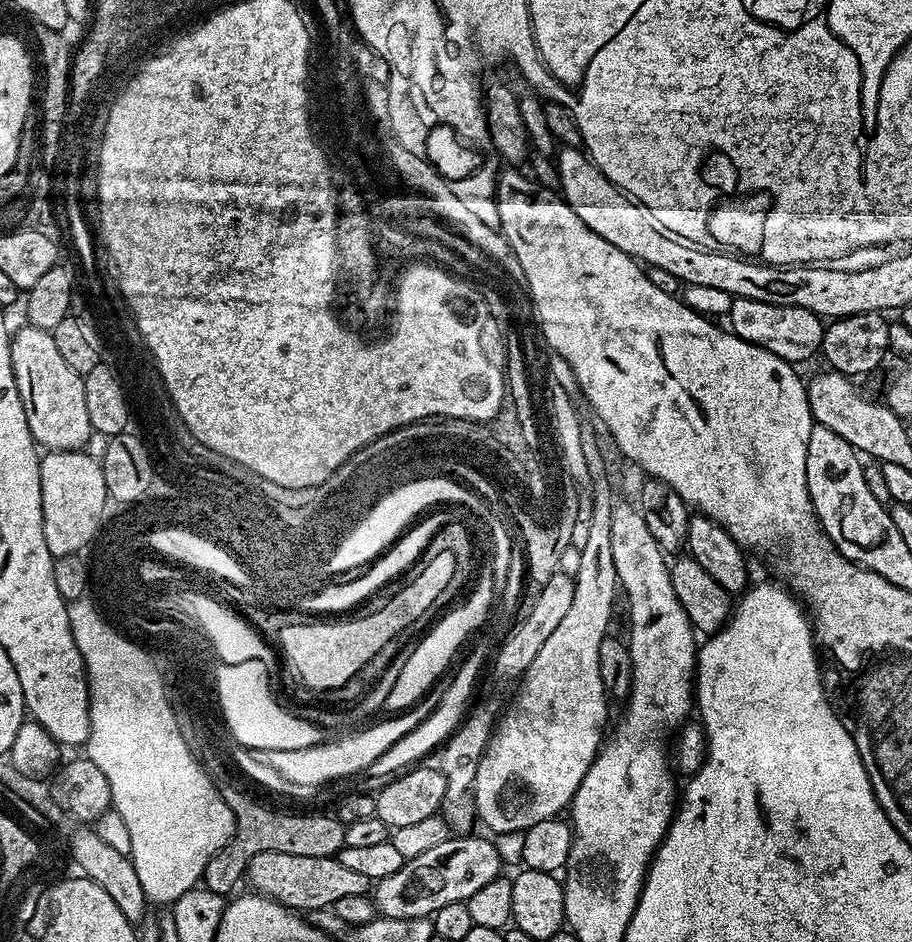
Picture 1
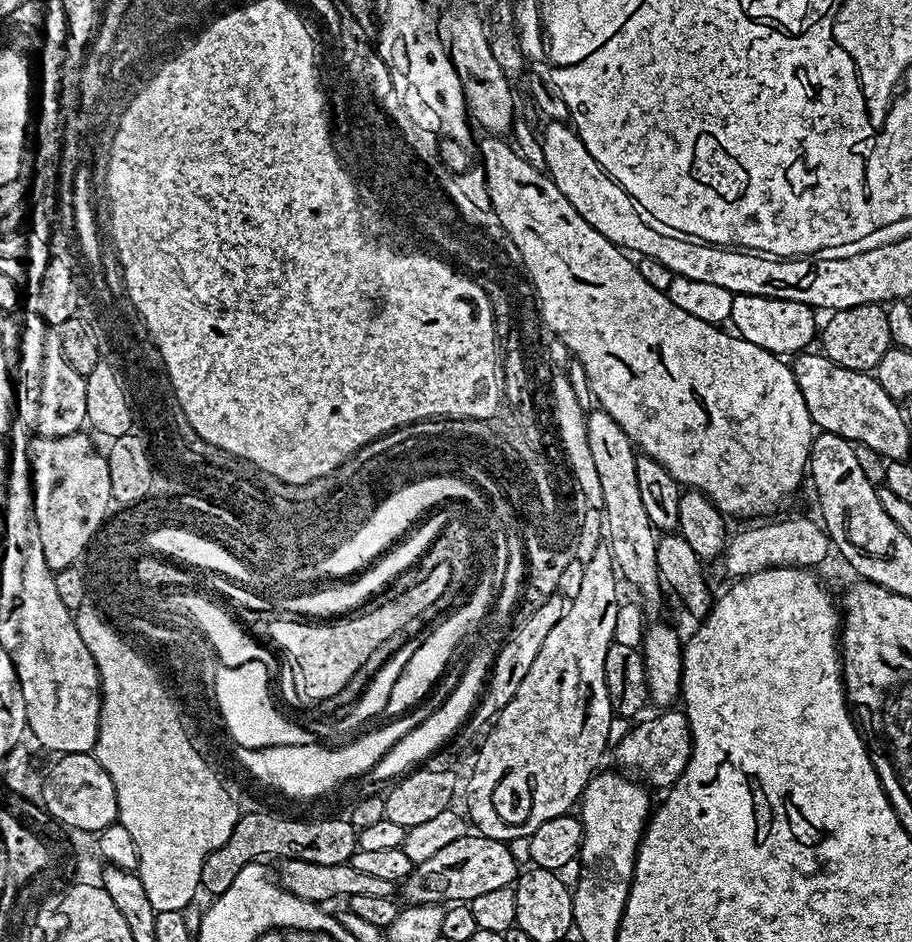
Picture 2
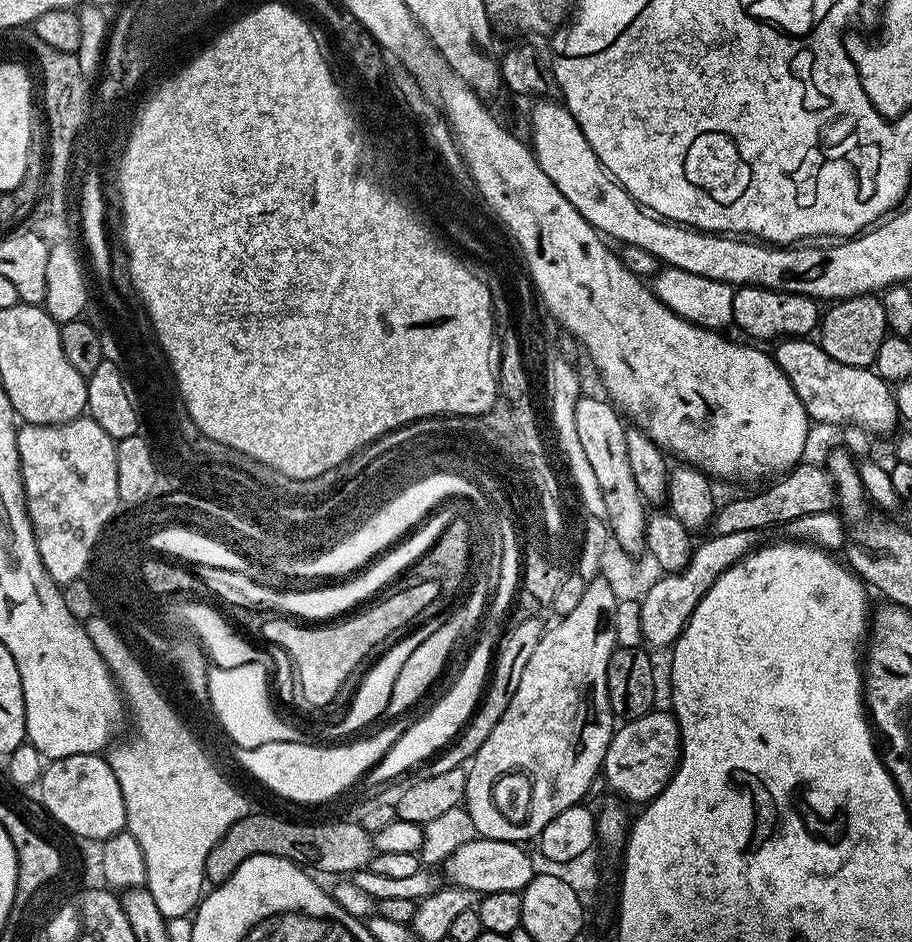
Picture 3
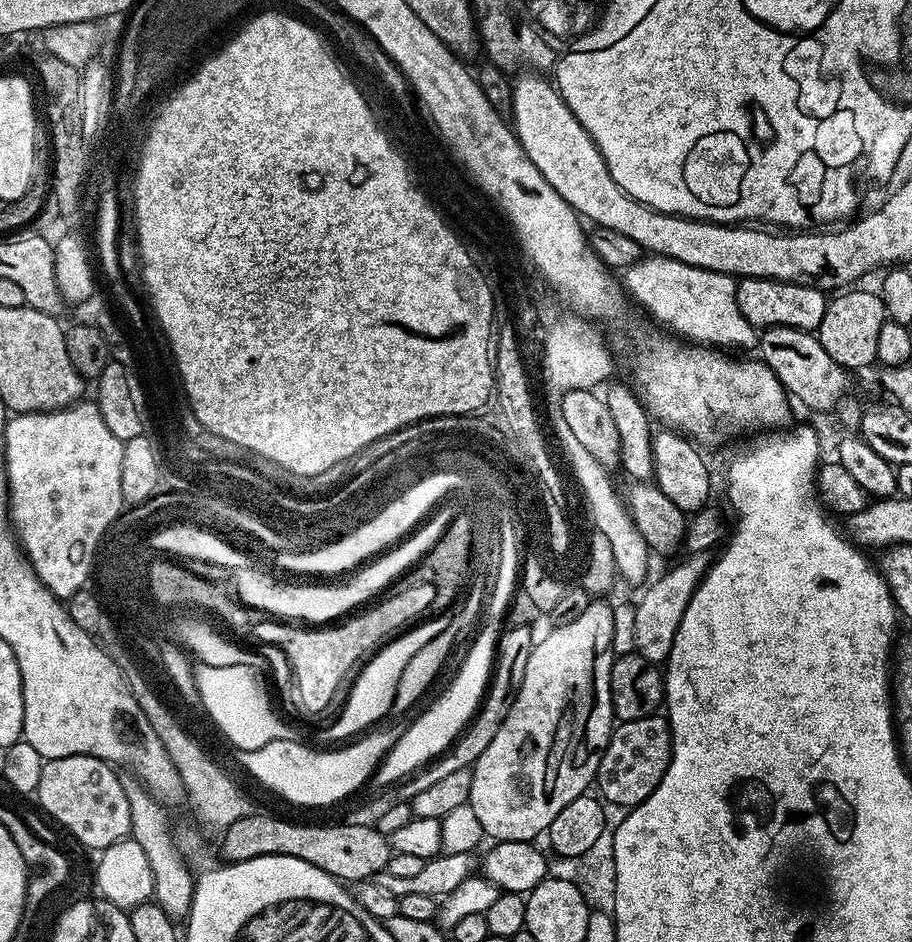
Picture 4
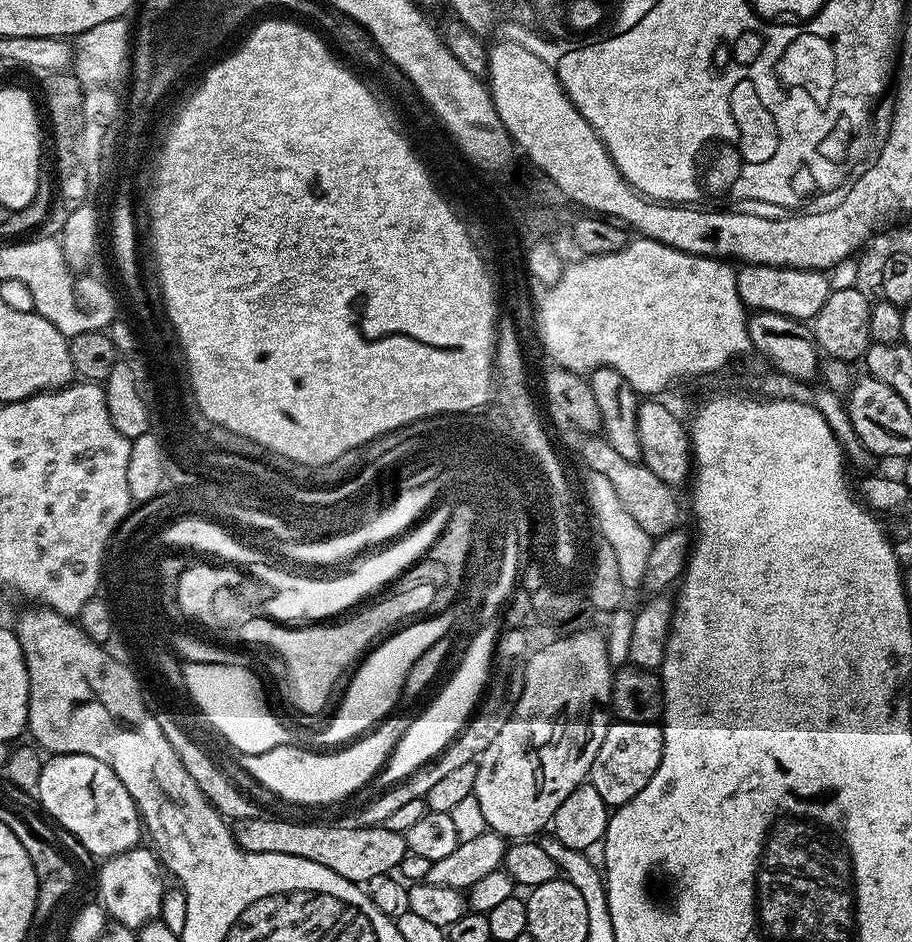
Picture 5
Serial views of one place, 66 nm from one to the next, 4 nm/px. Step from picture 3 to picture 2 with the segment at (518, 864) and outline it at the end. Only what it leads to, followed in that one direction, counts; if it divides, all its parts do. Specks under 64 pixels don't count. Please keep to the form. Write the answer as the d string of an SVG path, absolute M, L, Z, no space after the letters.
M467 834L458 838L456 842L451 842L438 853L413 867L411 874L402 882L405 901L409 905L471 902L478 898L478 894L513 887L518 867L516 868L515 854L508 848L511 847L505 841L486 838L479 834Z

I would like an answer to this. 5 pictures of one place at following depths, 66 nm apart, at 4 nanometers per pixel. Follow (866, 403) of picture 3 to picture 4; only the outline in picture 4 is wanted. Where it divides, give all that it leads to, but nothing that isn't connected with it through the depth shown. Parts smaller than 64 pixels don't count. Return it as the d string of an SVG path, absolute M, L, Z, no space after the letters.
M790 326L763 329L758 336L758 356L770 370L774 370L793 401L801 400L816 412L831 413L849 387L847 369L826 354L819 335Z

